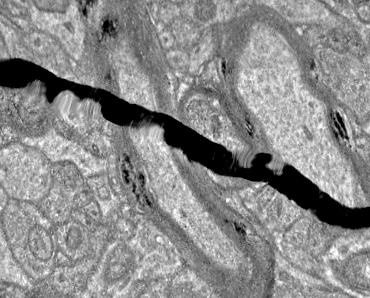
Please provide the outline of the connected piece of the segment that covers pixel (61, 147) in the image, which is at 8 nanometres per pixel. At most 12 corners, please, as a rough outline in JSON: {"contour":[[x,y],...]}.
{"contour":[[50,127],[18,141],[52,163],[73,163],[84,179],[107,174],[106,157]]}

